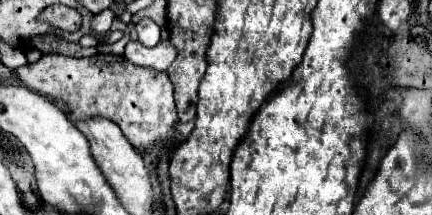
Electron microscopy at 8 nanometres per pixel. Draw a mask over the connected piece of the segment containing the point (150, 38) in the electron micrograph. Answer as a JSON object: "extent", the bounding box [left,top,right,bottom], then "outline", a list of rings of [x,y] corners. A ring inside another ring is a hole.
{"extent":[135,18,161,48],"outline":[[[143,18],[135,26],[135,30],[137,30],[139,42],[145,44],[145,46],[149,46],[149,48],[155,46],[155,44],[159,44],[159,40],[161,40],[161,28],[153,20],[149,20],[149,18]]]}

